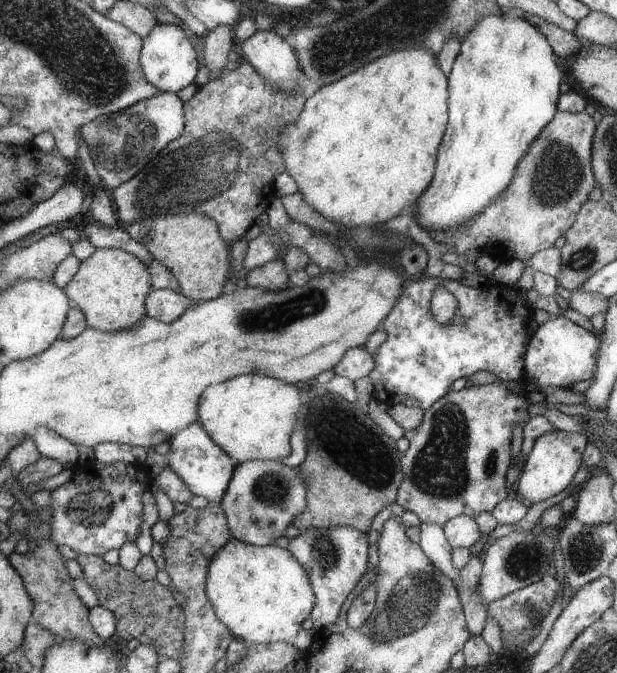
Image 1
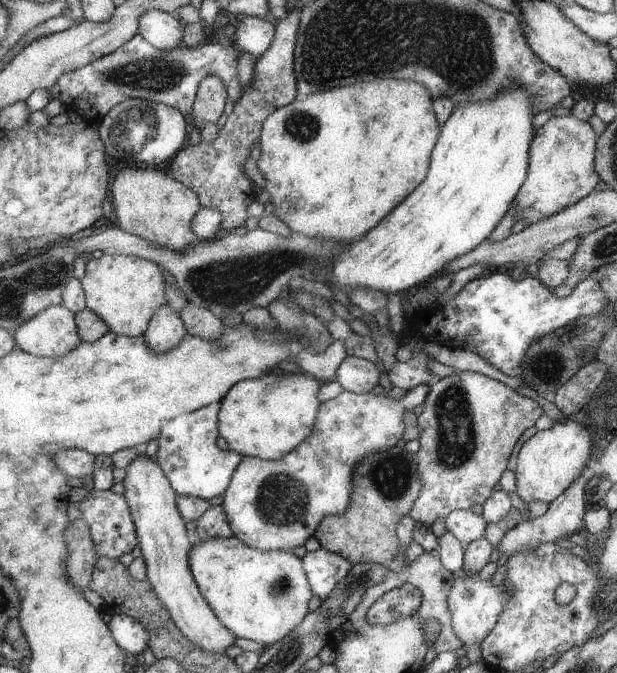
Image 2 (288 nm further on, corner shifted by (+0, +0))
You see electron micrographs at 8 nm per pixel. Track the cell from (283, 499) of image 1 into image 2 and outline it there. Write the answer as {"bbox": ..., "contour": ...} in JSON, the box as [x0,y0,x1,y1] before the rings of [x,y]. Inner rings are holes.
{"bbox":[223,386,429,552],"contour":[[[415,386],[401,398],[387,398],[375,394],[351,394],[341,392],[333,400],[321,402],[315,430],[311,436],[291,450],[285,458],[277,462],[261,460],[261,458],[243,458],[237,466],[229,488],[223,494],[223,510],[229,518],[233,538],[239,538],[249,548],[259,552],[291,552],[291,548],[303,546],[303,542],[315,536],[319,524],[327,516],[341,516],[351,504],[353,492],[353,474],[361,460],[367,456],[375,456],[379,452],[395,448],[397,440],[403,434],[403,414],[413,412],[413,408],[427,400],[429,386]]]}

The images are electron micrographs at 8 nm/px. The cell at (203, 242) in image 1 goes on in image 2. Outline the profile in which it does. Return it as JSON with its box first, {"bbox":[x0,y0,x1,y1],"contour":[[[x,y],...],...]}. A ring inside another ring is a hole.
{"bbox":[109,166,201,252],"contour":[[[127,166],[127,168],[121,168],[115,174],[115,178],[111,180],[111,200],[109,202],[115,208],[119,228],[133,234],[133,236],[139,236],[143,240],[149,240],[153,244],[167,246],[175,252],[183,250],[187,246],[193,246],[199,240],[191,230],[191,220],[195,218],[195,214],[201,208],[201,202],[197,202],[197,200],[199,200],[199,196],[191,188],[187,188],[181,182],[175,182],[175,178],[161,172],[161,168],[133,168],[133,166]]]}

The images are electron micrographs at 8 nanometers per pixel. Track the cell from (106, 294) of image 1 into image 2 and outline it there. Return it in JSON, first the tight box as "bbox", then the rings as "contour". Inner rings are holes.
{"bbox":[75,254,167,344],"contour":[[[103,254],[99,260],[89,260],[85,264],[85,278],[79,282],[87,294],[87,308],[75,314],[75,322],[81,342],[87,344],[97,342],[107,332],[127,338],[143,336],[151,318],[167,304],[167,282],[163,280],[161,266],[137,256]]]}

